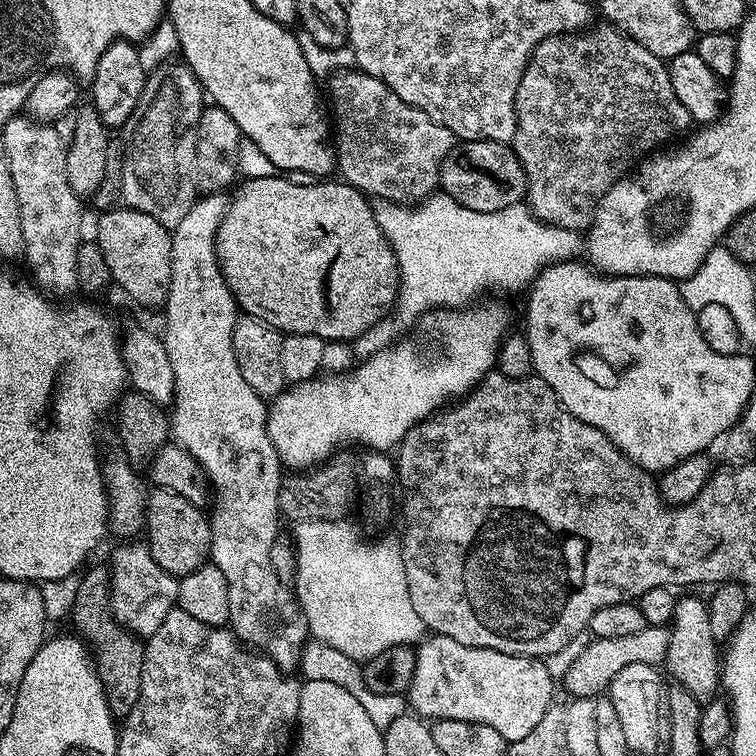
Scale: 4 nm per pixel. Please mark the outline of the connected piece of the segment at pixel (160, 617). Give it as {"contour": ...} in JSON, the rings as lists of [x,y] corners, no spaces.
{"contour":[[[120,542],[112,552],[110,567],[112,582],[109,584],[110,606],[114,618],[122,626],[126,626],[134,635],[147,638],[166,622],[166,614],[177,607],[180,582],[171,576],[151,556],[151,550],[144,542]]]}

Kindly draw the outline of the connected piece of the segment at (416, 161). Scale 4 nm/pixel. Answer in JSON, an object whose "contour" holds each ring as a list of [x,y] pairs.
{"contour":[[[345,70],[327,77],[330,100],[330,120],[334,125],[336,167],[339,175],[358,191],[371,194],[384,202],[419,202],[433,195],[440,175],[440,162],[456,147],[457,137],[446,126],[436,124],[422,110],[402,102],[390,86],[359,70]]]}

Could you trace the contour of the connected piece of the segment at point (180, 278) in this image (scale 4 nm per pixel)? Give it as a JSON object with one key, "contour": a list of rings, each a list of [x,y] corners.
{"contour":[[[224,194],[201,195],[190,206],[190,210],[186,210],[186,218],[182,218],[182,222],[178,222],[178,226],[171,229],[172,273],[170,274],[168,302],[162,312],[162,315],[164,315],[162,339],[166,346],[166,354],[170,358],[170,366],[174,366],[174,390],[176,391],[176,399],[170,405],[170,432],[174,437],[175,443],[181,444],[187,452],[194,454],[196,461],[208,473],[208,482],[211,491],[214,493],[214,504],[216,500],[216,509],[210,512],[212,527],[210,560],[211,563],[218,566],[218,570],[222,570],[222,574],[226,574],[226,586],[230,590],[230,627],[232,631],[240,639],[241,644],[253,650],[259,650],[263,655],[268,656],[280,667],[281,672],[291,673],[300,663],[300,656],[304,653],[304,645],[308,643],[310,633],[308,623],[302,614],[300,604],[296,601],[293,589],[285,581],[280,580],[277,574],[274,574],[274,567],[270,564],[270,546],[274,546],[274,538],[281,535],[282,532],[282,528],[280,528],[282,517],[280,515],[280,503],[278,502],[282,465],[278,458],[278,450],[274,450],[274,442],[270,442],[270,434],[268,433],[269,405],[261,396],[254,394],[254,390],[250,390],[250,386],[246,383],[246,378],[242,378],[242,370],[238,370],[238,358],[234,358],[234,326],[238,315],[238,305],[234,294],[230,290],[230,286],[226,282],[226,278],[222,274],[220,263],[216,257],[216,235],[218,234],[218,226],[228,209],[228,201],[229,197]]]}

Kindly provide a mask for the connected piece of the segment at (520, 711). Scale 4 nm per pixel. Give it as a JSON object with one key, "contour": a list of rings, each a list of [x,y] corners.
{"contour":[[[429,635],[419,641],[416,648],[414,678],[410,682],[406,699],[411,711],[428,722],[437,720],[461,720],[494,726],[505,742],[526,738],[542,719],[542,714],[554,703],[552,696],[554,677],[548,673],[543,659],[534,656],[511,656],[498,650],[486,650],[474,646],[462,646],[454,638]]]}

